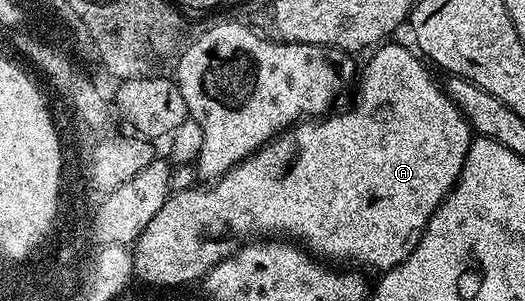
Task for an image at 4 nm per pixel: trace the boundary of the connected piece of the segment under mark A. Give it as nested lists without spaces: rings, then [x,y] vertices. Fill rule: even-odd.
[[[381,43],[371,53],[373,56],[369,58],[368,65],[365,68],[363,65],[358,76],[360,85],[356,88],[357,104],[349,112],[333,111],[323,118],[301,119],[285,128],[280,135],[273,136],[263,148],[259,148],[252,155],[247,156],[241,164],[235,164],[226,175],[204,187],[208,189],[188,188],[185,192],[173,191],[162,206],[162,210],[158,210],[158,214],[154,214],[154,218],[150,218],[146,230],[142,230],[142,234],[134,242],[131,255],[135,279],[137,281],[139,279],[145,280],[148,284],[188,284],[191,280],[197,279],[196,281],[199,281],[208,275],[208,271],[215,264],[232,255],[238,247],[238,242],[247,241],[249,237],[287,238],[289,241],[303,246],[321,261],[331,262],[336,266],[355,266],[360,270],[377,268],[377,273],[380,274],[398,267],[418,246],[422,234],[428,229],[430,218],[436,213],[440,203],[452,193],[453,186],[462,174],[462,166],[466,162],[466,154],[472,145],[474,133],[468,121],[458,110],[458,106],[449,98],[447,91],[442,87],[441,81],[439,84],[432,77],[433,69],[411,47],[409,47],[410,49],[403,48],[400,44],[392,43]]]

